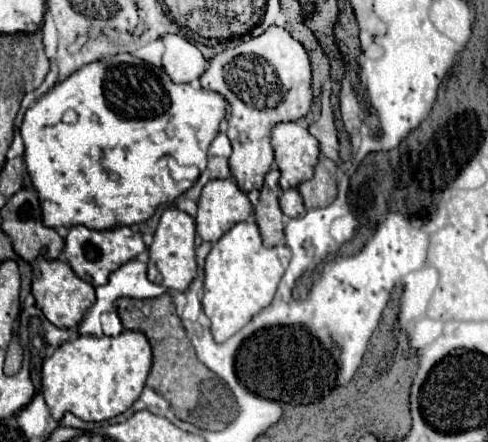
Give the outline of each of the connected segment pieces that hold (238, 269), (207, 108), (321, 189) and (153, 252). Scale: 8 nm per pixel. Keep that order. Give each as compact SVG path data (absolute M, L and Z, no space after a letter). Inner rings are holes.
M251 221L237 223L209 251L205 259L205 295L203 311L211 319L215 341L225 341L245 327L253 315L265 309L275 297L277 285L287 271L291 251L285 245L267 249L261 243L259 227Z
M119 53L109 57L107 61L91 61L87 65L83 65L79 71L71 73L67 79L59 81L49 93L45 93L41 99L37 99L23 117L21 123L21 137L25 143L25 165L27 165L27 173L37 189L39 201L41 201L41 211L43 211L43 223L47 227L59 229L59 227L73 227L73 225L85 225L87 229L95 229L95 231L105 231L105 229L115 229L121 225L137 225L147 221L155 209L161 203L173 201L177 199L181 193L185 193L193 183L191 181L173 181L167 169L167 159L173 157L177 163L183 165L195 165L199 169L207 167L207 149L211 145L211 141L217 137L219 133L219 123L223 121L223 117L227 115L227 101L223 95L215 93L215 91L205 91L199 89L195 91L191 85L177 85L169 79L169 75L165 73L163 67L155 67L151 63L145 63L129 53ZM65 111L75 111L77 113L77 121L75 123L63 123L63 113Z
M321 157L315 169L313 179L303 181L297 189L305 201L307 209L327 207L337 197L337 183L335 183L335 163L327 157Z
M175 207L167 209L161 219L159 227L155 231L155 241L149 247L149 263L147 263L147 275L149 281L163 285L173 291L185 293L189 283L197 277L197 261L195 261L195 219L187 215L185 211L179 211Z

